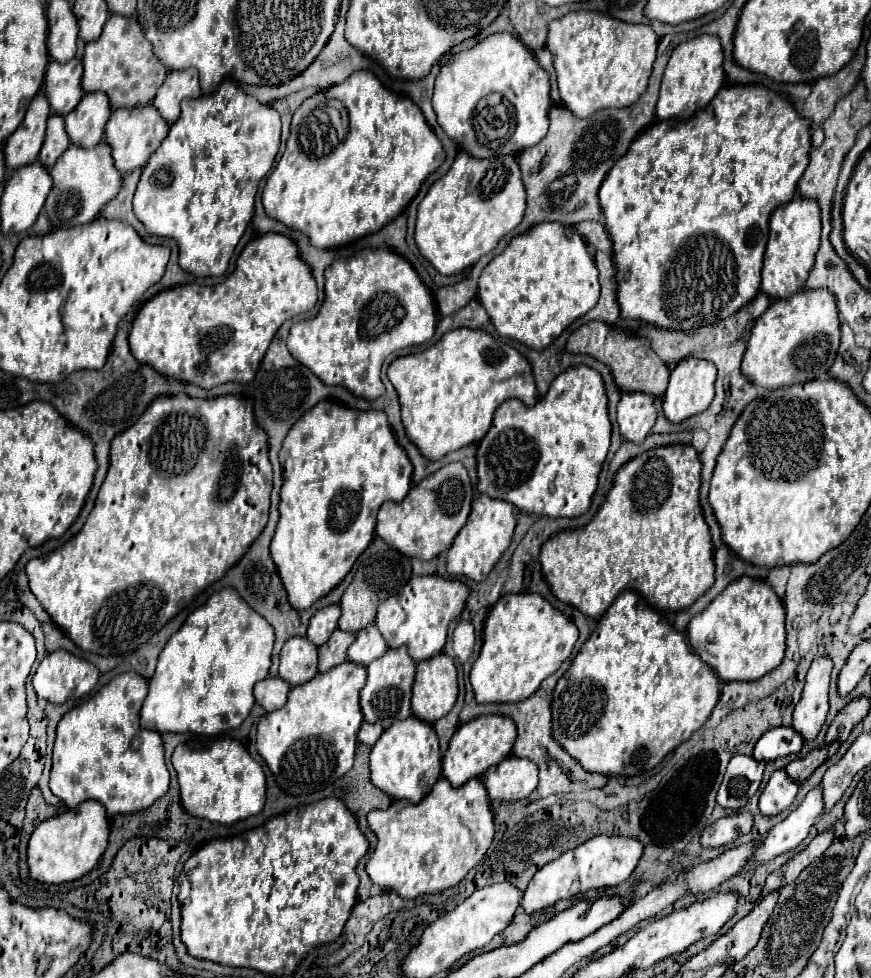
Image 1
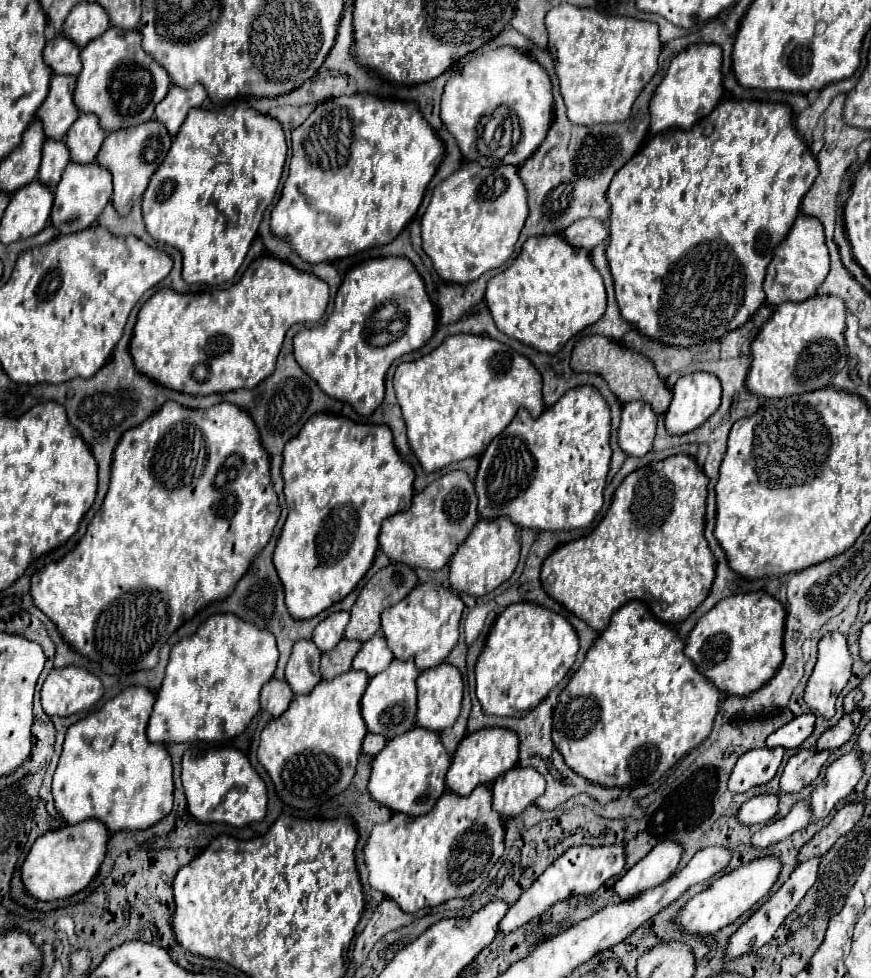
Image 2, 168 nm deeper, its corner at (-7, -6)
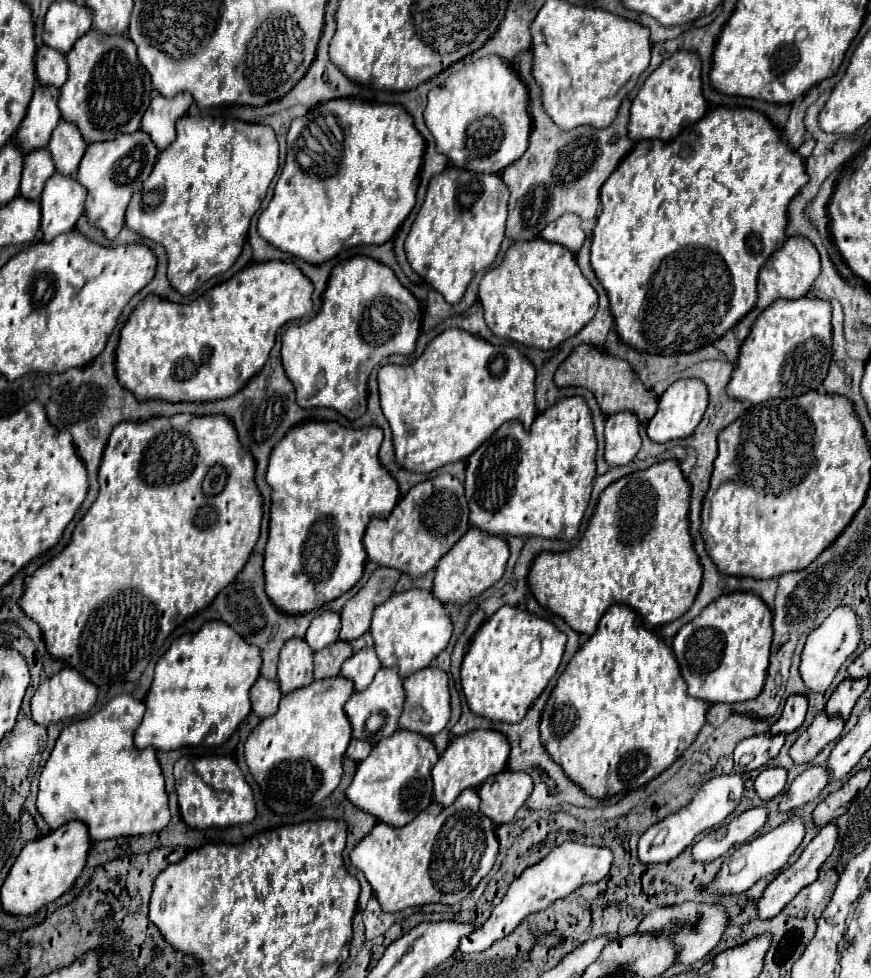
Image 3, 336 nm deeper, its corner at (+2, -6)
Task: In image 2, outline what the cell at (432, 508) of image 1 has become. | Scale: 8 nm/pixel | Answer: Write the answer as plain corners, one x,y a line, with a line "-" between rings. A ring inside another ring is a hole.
454,470
444,474
442,478
434,480
414,496
410,510
386,518
378,536
382,552
390,560
404,562
412,568
426,568
426,570
444,568
480,518
476,512
476,502
478,498
474,482
468,478
464,470

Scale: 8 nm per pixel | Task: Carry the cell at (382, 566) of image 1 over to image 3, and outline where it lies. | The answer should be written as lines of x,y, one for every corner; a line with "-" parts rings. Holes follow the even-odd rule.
377,568
371,574
369,582
341,610
341,640
357,640
369,630
373,610
393,594
397,580
395,568

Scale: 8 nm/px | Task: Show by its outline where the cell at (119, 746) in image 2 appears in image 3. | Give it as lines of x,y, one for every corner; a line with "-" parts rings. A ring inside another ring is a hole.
119,694
93,716
77,720
61,732
47,764
43,766
37,790
37,810
43,816
43,820
51,826
51,830
57,830
59,826
67,824
67,820
81,820
87,824
91,840
97,842
119,836
147,836
153,832
161,832
169,824
171,814
167,806
165,780
155,750
137,750
133,744
133,734
143,714
143,702
135,700
131,694

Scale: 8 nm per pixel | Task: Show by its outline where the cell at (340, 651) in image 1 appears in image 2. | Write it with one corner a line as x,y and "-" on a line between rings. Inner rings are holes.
342,638
336,648
332,648
330,652
324,652
324,654
322,654
322,664
320,664
322,678
324,678
324,680
332,680
332,678
336,678
336,676
348,672
350,666
352,666
354,656
356,656
358,650
360,650
360,646
362,646
362,644
356,642
356,640
346,640
346,638

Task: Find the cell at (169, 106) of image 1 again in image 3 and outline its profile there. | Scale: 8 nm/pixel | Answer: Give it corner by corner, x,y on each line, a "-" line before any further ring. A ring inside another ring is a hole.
181,92
173,98
165,98
157,94
151,100
149,110
141,120
141,130
145,130
153,138
159,150
165,150
175,138
177,118
185,116
191,104
193,104
193,96
189,92

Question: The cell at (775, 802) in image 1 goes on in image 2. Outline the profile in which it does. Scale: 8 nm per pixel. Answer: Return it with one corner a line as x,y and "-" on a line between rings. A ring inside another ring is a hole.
802,750
792,756
780,778
780,794
798,794
804,786
812,784
818,778
828,754
830,752

